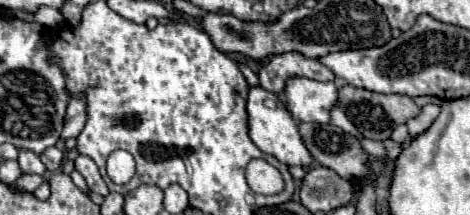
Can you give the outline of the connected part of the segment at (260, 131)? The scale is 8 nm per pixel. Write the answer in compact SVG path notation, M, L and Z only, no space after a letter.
M260 86L250 88L250 94L248 94L248 128L250 128L252 142L262 152L276 156L282 164L302 166L302 168L308 168L314 164L314 156L306 148L306 144L298 132L298 124L292 118L292 114L288 112L286 100L282 100L282 96L276 96L276 94L272 94Z

